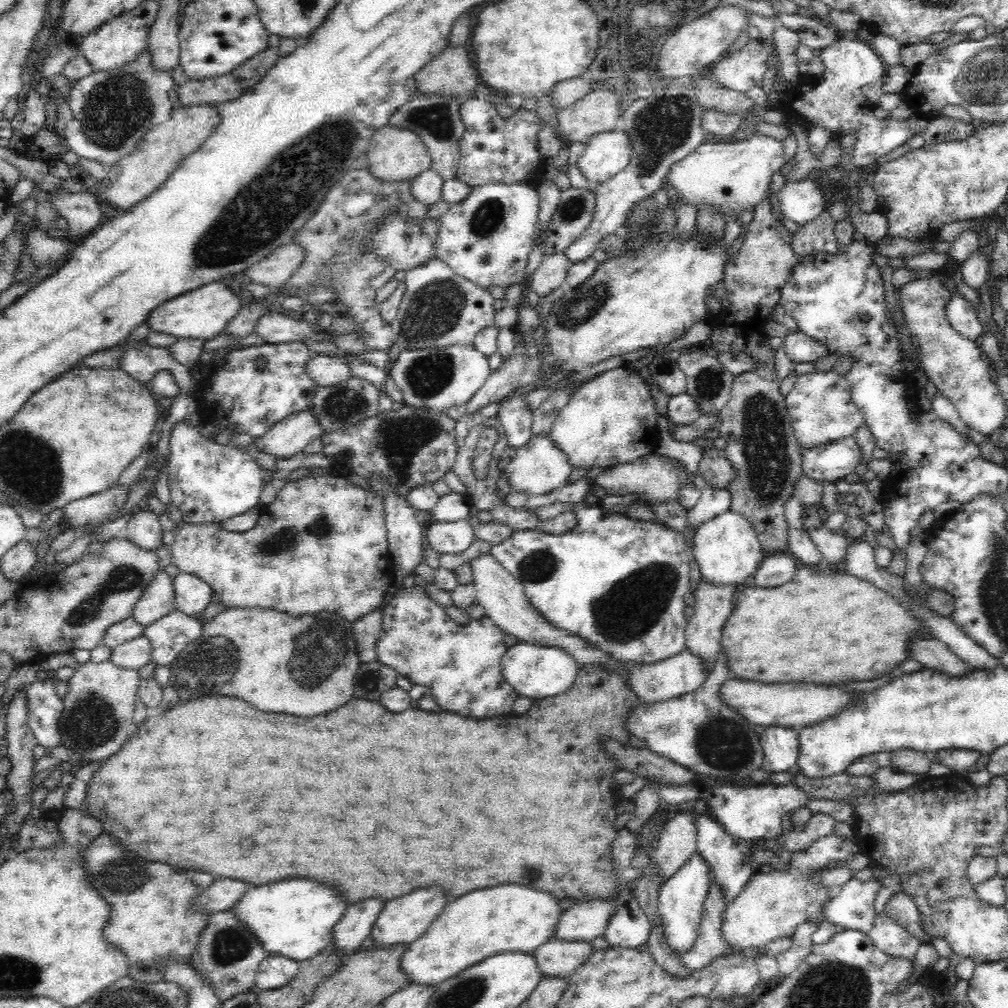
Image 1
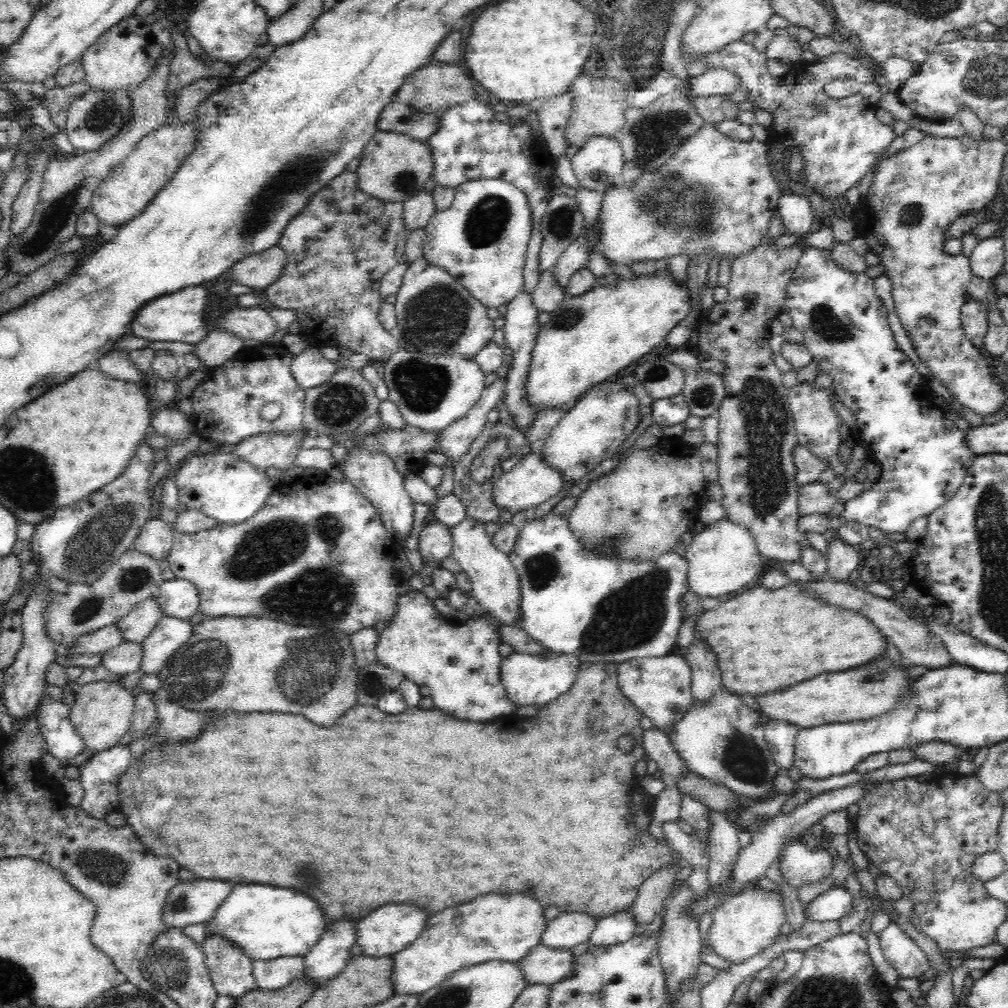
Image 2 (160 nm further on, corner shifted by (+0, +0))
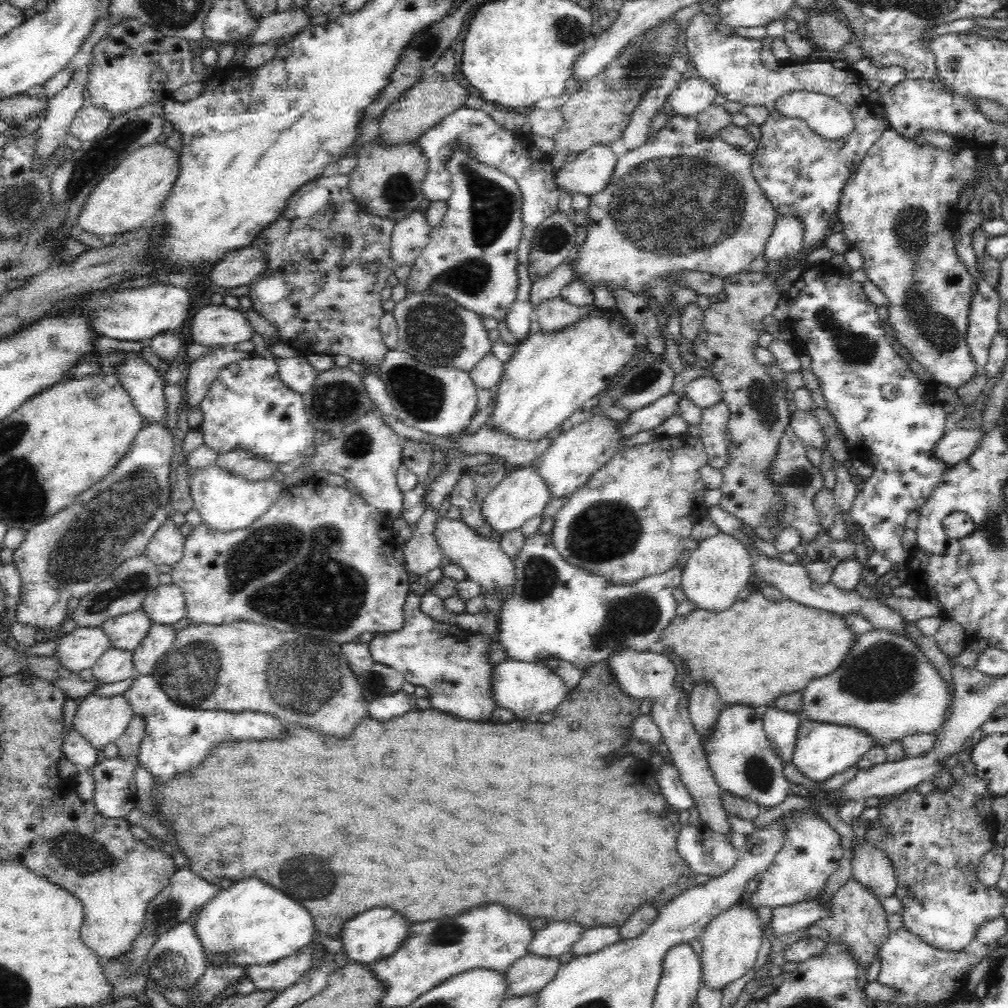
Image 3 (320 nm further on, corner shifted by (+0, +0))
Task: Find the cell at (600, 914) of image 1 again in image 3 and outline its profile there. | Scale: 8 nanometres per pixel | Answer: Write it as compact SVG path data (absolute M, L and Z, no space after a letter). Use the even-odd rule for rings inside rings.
M550 922L544 930L533 934L528 956L558 959L572 951L582 933L582 928L574 922Z

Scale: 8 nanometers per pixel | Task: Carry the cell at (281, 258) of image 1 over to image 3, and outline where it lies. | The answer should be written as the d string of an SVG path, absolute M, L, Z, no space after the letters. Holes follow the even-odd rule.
M243 247L228 251L222 259L210 266L209 280L214 286L236 288L250 284L266 266L266 257L262 251L252 247Z

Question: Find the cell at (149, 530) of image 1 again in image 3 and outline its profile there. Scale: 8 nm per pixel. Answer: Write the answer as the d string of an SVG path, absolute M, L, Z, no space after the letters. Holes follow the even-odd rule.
M166 519L148 542L145 555L156 565L172 566L184 556L185 538L174 524Z

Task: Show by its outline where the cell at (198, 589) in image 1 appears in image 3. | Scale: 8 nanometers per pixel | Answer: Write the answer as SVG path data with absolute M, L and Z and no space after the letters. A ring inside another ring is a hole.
M174 583L160 585L144 598L142 606L151 624L171 625L184 617L184 595Z

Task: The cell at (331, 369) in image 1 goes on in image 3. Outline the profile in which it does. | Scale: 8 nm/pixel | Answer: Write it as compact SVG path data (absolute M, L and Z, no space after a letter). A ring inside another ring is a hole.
M306 356L278 359L279 379L284 382L292 391L304 395L312 388L316 380L317 372L308 363Z

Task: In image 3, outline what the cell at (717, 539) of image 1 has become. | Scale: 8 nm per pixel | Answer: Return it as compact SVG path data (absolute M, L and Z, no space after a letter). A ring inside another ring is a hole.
M723 533L700 541L697 550L683 568L681 588L696 609L719 613L728 610L737 600L740 590L751 583L752 561L740 540Z

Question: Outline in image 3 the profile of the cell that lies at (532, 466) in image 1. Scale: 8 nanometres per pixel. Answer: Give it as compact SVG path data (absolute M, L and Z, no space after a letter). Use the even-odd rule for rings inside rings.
M531 466L520 467L520 470L506 476L484 499L481 508L482 517L494 532L503 535L520 529L527 520L540 516L550 501L551 492L548 491L548 487L539 473L532 470Z

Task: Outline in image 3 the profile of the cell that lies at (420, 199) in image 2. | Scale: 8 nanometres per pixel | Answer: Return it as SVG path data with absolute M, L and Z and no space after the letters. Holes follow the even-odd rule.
M414 211L395 224L391 232L391 257L396 266L410 267L428 244L431 228L425 214Z

